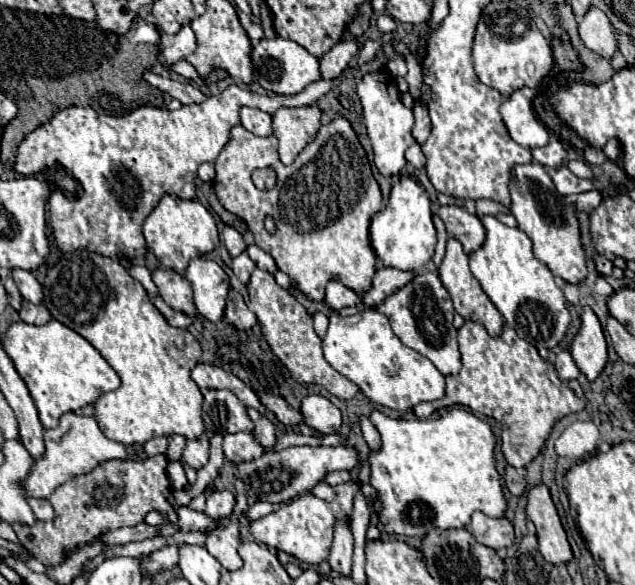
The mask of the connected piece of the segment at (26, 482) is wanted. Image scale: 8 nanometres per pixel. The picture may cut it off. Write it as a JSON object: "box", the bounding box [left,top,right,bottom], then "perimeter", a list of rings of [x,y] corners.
{"box":[19,413,127,499],"perimeter":[[[65,413],[57,429],[45,431],[45,453],[35,459],[29,475],[19,483],[29,497],[47,499],[59,485],[71,481],[73,477],[89,473],[95,465],[109,459],[127,459],[127,447],[123,443],[111,441],[99,429],[95,417],[85,417],[77,413]]]}

